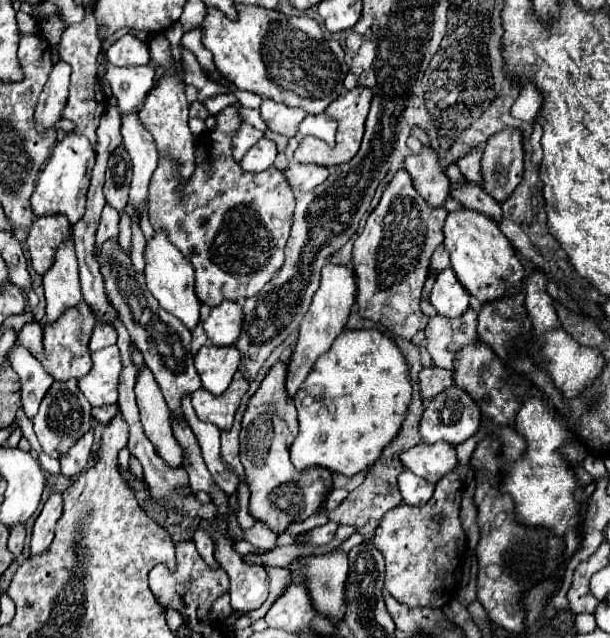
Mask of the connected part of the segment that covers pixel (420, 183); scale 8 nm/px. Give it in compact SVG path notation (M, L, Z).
M423 147L419 155L405 159L405 171L411 175L415 189L427 201L429 207L443 207L449 197L451 183L441 171L439 159L431 147Z

